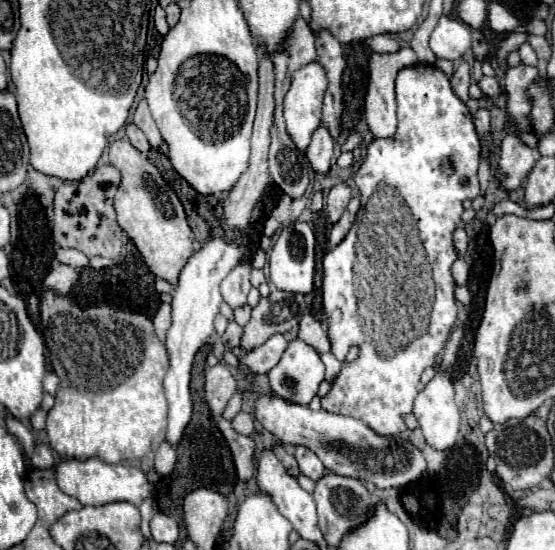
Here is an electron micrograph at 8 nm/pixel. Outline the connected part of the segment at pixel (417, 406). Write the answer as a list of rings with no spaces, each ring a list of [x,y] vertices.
[[[438,371],[436,377],[424,387],[424,391],[420,391],[414,399],[414,409],[412,409],[414,417],[420,423],[420,429],[424,433],[426,443],[436,449],[436,451],[448,451],[456,439],[458,439],[458,429],[460,429],[460,411],[454,403],[454,387],[450,381],[448,373]]]

